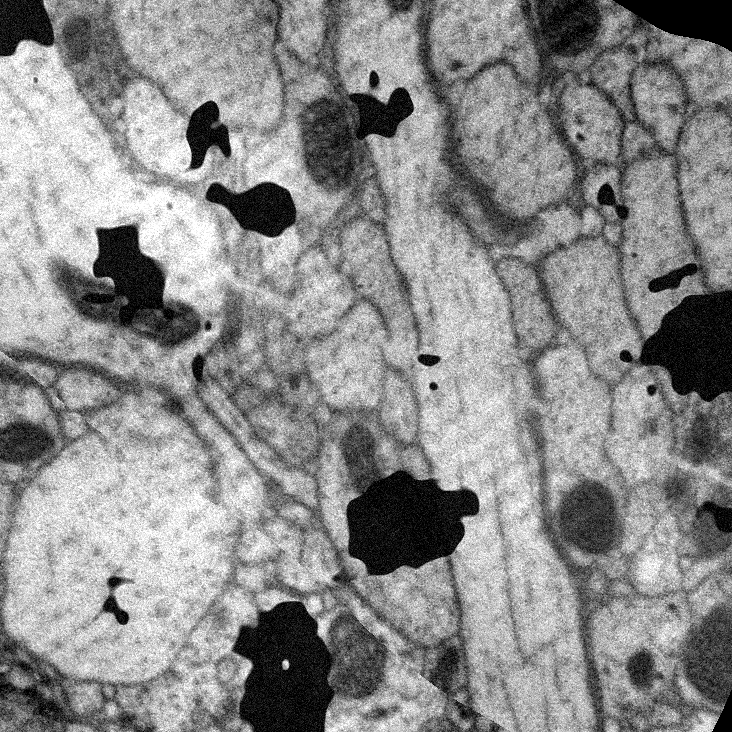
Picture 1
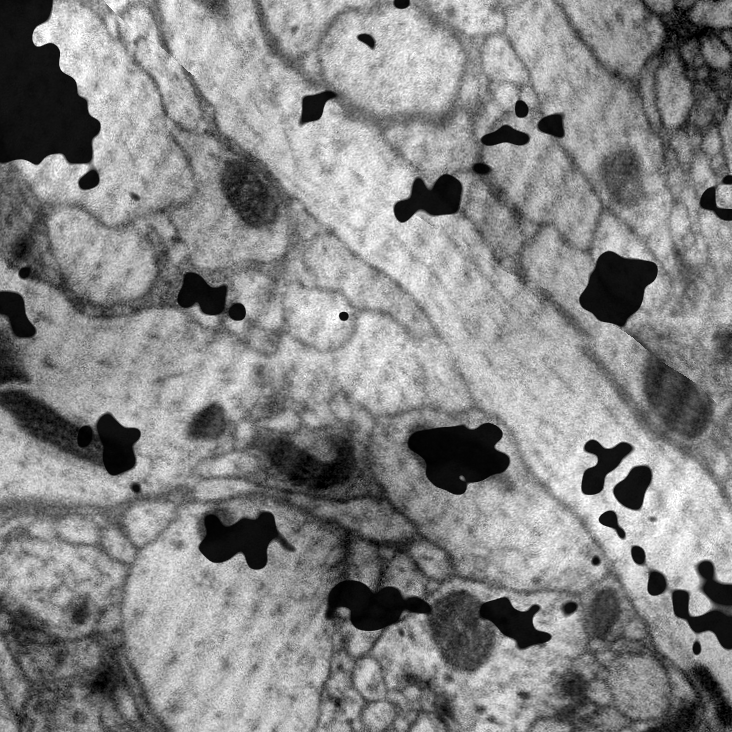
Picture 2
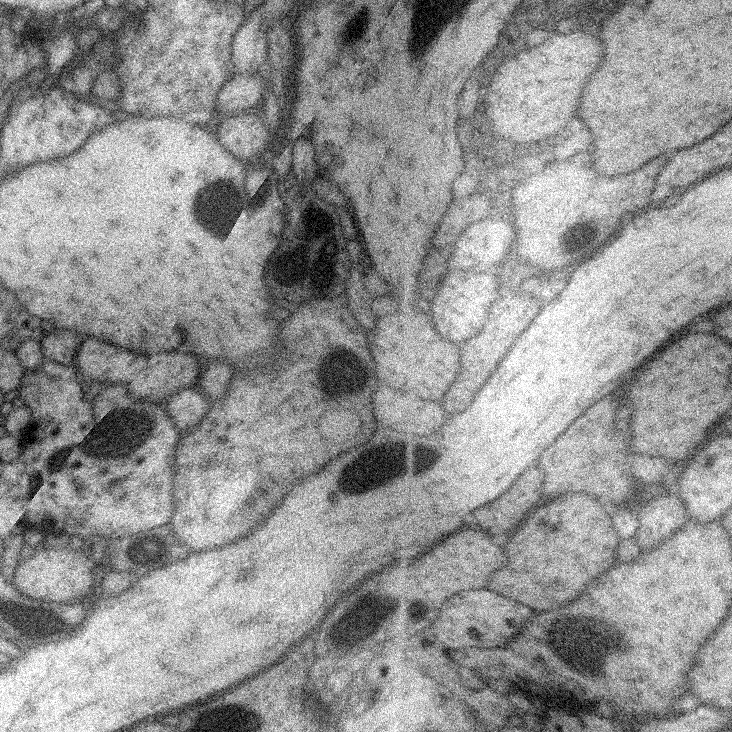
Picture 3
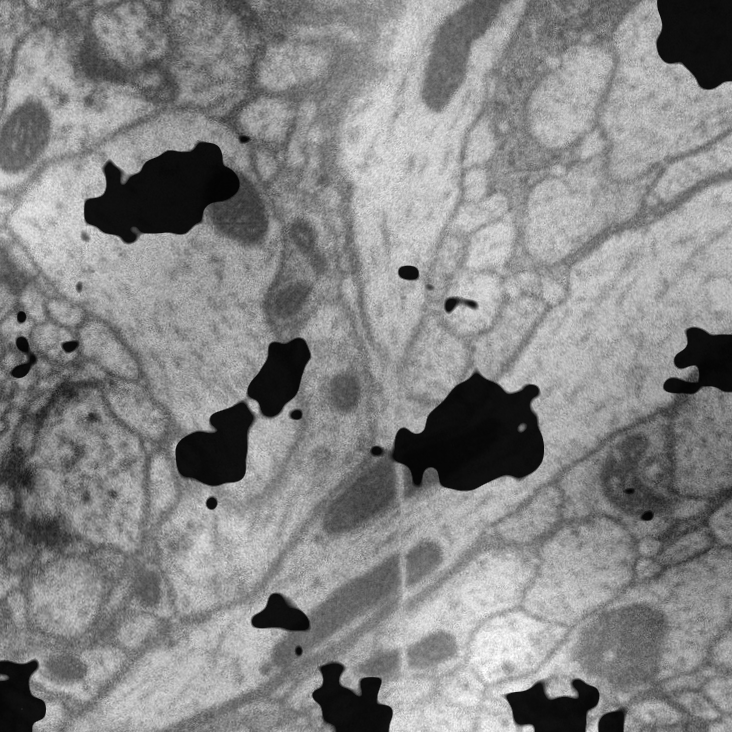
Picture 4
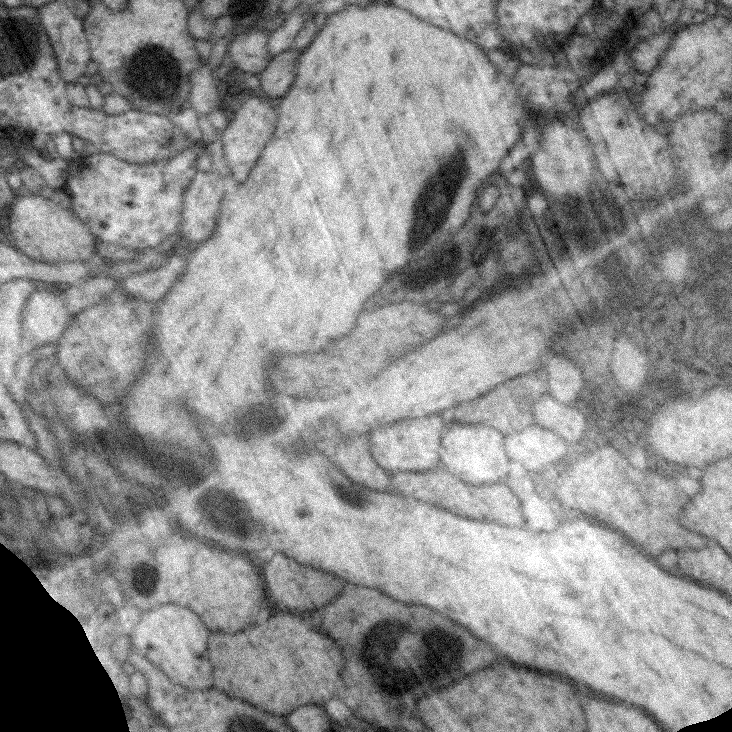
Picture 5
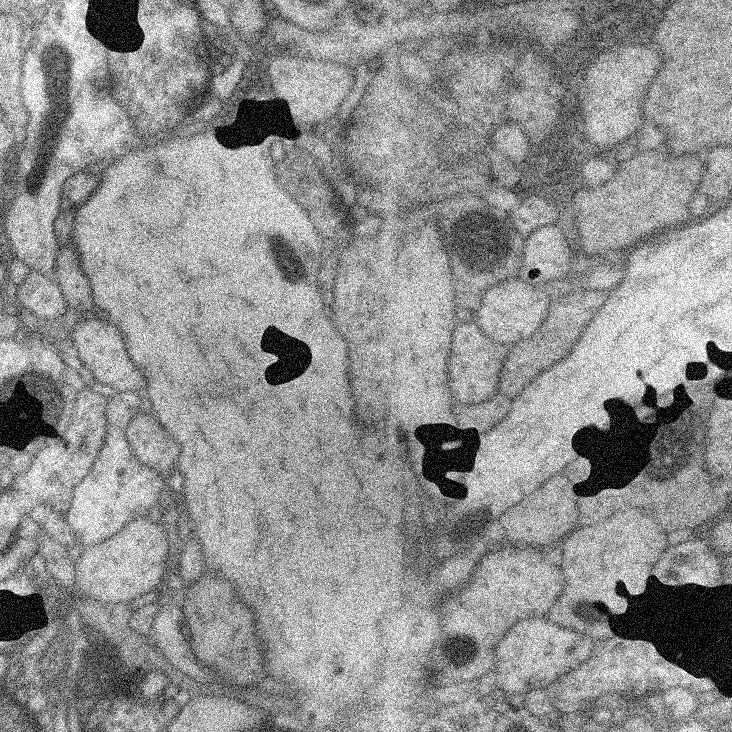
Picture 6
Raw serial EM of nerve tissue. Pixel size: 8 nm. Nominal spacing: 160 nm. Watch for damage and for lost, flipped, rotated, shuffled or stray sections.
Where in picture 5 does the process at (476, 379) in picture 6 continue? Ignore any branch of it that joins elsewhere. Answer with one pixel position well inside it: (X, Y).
(409, 447)

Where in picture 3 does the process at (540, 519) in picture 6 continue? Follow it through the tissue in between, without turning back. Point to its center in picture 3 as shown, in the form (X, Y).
(506, 514)

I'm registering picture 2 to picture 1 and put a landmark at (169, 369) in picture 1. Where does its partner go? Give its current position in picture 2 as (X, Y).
(221, 470)

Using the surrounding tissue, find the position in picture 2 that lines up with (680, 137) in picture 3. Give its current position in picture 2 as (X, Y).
(152, 99)

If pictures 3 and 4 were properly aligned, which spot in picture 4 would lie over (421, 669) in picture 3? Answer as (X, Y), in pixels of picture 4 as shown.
(429, 710)

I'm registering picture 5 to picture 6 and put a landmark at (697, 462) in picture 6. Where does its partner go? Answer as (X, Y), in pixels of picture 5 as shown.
(435, 703)

